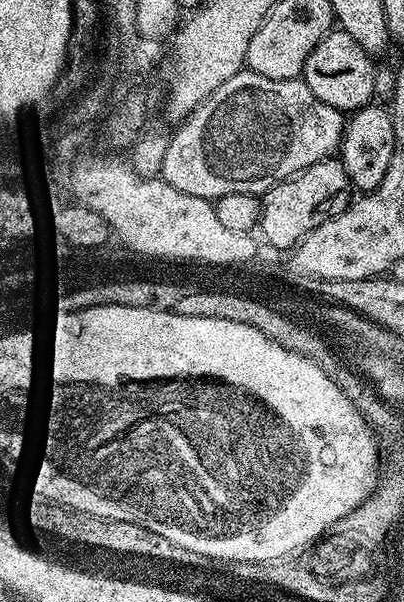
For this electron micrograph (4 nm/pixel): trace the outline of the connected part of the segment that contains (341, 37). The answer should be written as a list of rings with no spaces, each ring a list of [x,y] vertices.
[[[333,28],[309,52],[309,60],[305,60],[301,78],[306,82],[309,92],[317,96],[325,104],[344,112],[354,112],[368,105],[375,98],[373,92],[373,76],[376,63],[372,55],[366,54],[345,31]]]

